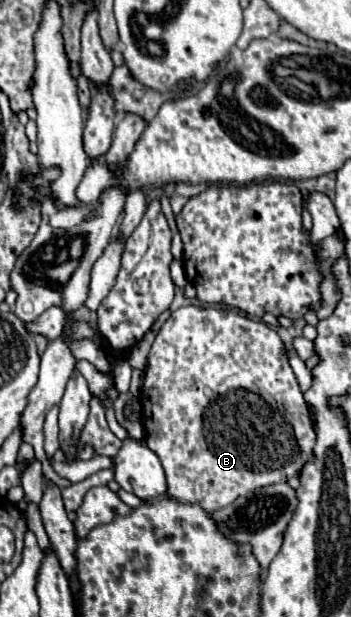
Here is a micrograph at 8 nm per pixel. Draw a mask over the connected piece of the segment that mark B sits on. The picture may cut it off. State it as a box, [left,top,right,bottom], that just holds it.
[140,305,316,513]

